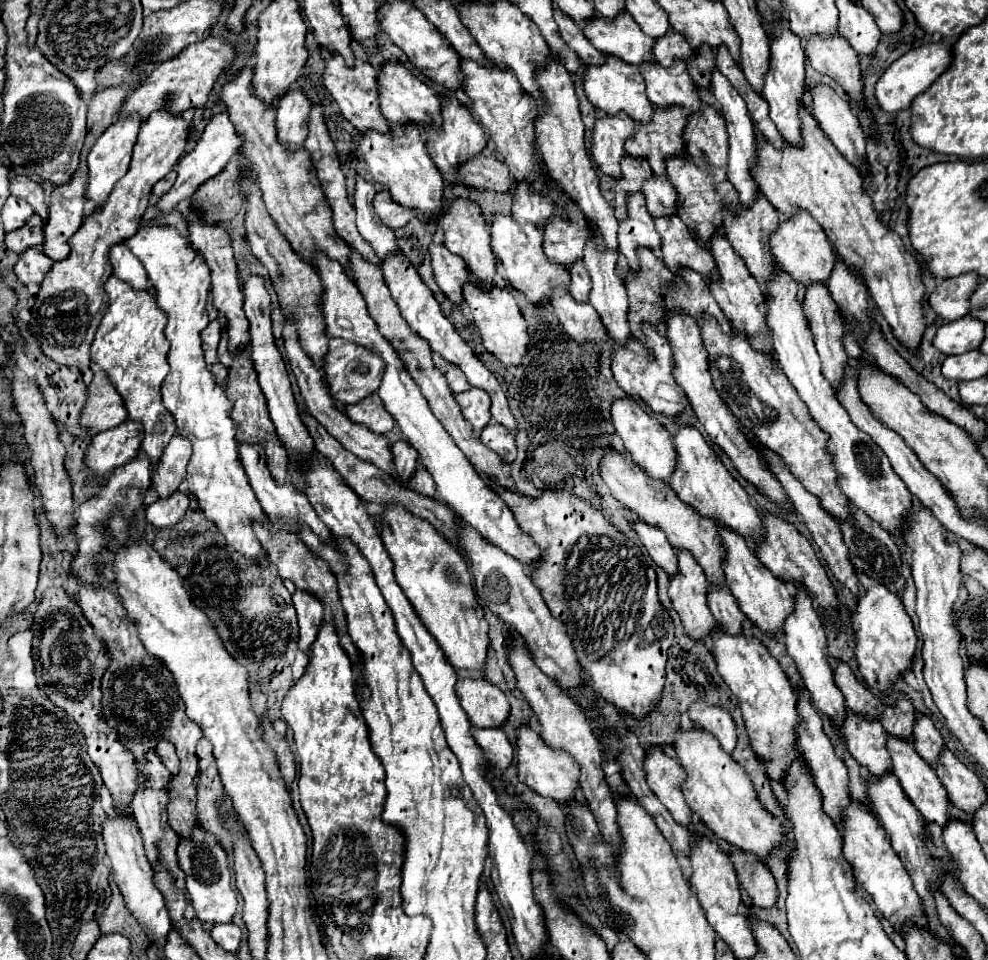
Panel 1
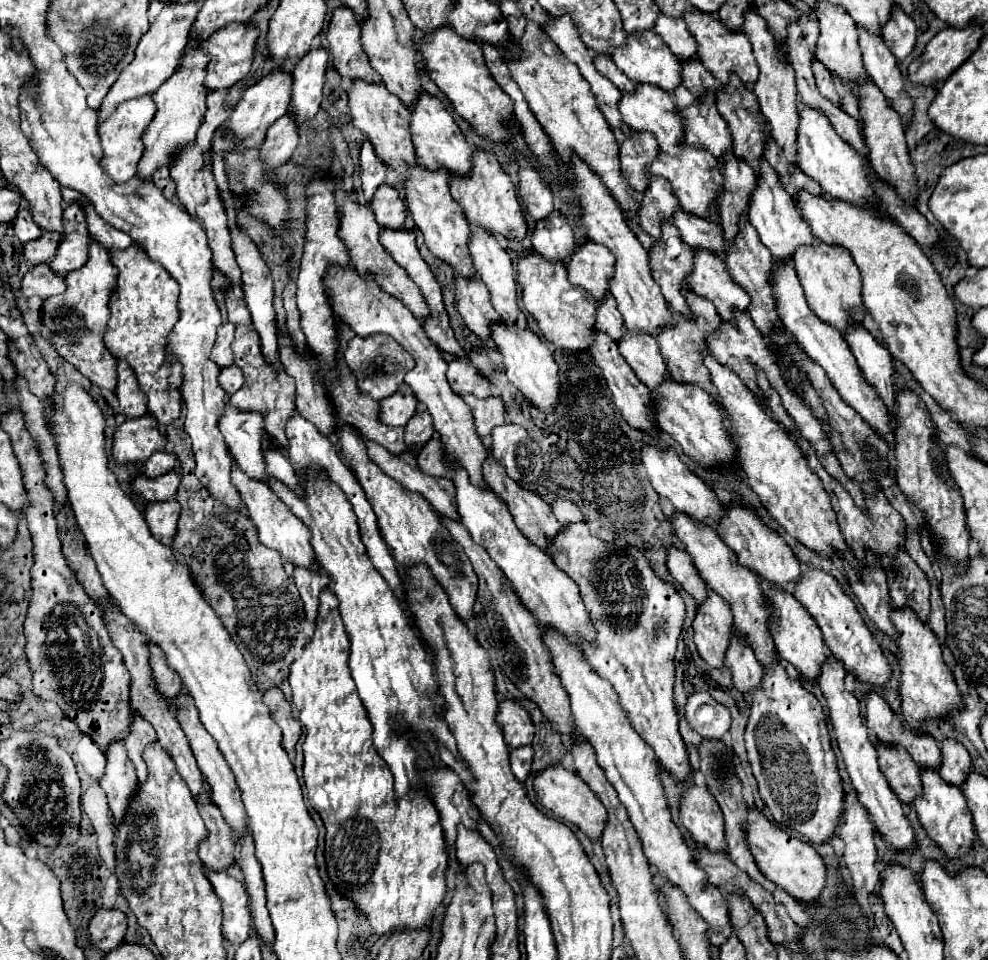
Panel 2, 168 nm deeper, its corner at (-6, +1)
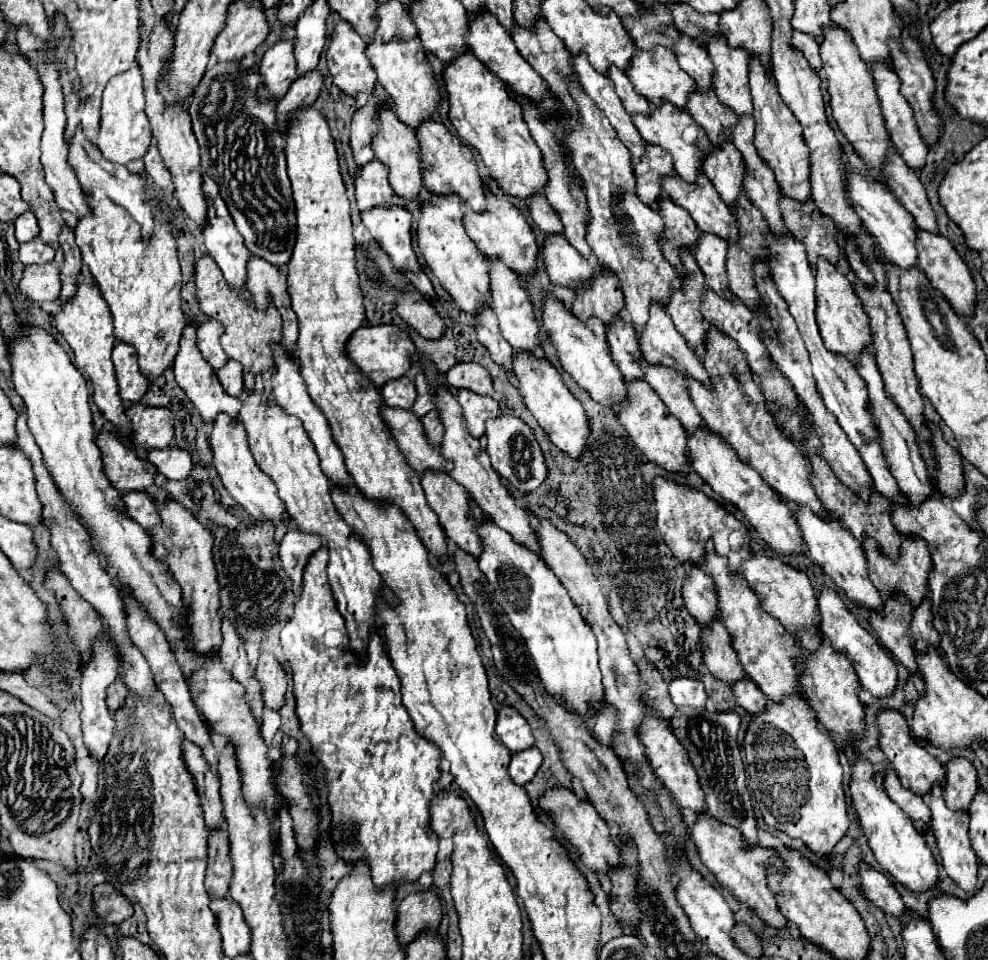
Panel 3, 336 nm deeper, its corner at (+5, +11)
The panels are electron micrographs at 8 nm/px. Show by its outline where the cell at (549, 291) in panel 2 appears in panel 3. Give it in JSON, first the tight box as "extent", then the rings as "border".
{"extent":[542,296,626,412],"border":[[[554,296],[544,298],[542,312],[544,312],[542,324],[546,326],[546,330],[552,338],[552,344],[558,350],[562,368],[572,376],[572,380],[580,388],[584,388],[592,396],[594,402],[598,402],[602,406],[608,406],[614,412],[618,412],[620,404],[626,398],[626,386],[624,386],[624,378],[620,374],[620,368],[612,360],[612,352],[608,350],[606,326],[598,318],[592,318],[592,322],[586,322],[586,324],[580,322]]]}

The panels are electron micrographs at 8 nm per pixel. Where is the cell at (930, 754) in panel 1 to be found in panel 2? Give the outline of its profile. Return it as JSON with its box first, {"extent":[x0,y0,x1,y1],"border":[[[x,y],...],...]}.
{"extent":[937,738,971,786],"border":[[[945,738],[941,742],[941,766],[937,772],[949,784],[961,786],[963,776],[967,776],[967,772],[971,772],[971,756],[965,750],[965,746],[953,738]]]}

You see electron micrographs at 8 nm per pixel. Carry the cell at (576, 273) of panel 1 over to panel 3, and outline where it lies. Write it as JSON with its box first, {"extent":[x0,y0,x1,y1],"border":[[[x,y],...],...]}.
{"extent":[608,318,644,382],"border":[[[616,318],[612,326],[608,326],[608,344],[612,350],[612,358],[616,358],[620,372],[626,382],[644,380],[644,372],[640,362],[644,362],[638,334],[632,324],[626,324],[622,318]]]}

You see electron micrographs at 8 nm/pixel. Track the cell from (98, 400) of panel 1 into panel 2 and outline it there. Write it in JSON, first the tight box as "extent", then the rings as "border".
{"extent":[115,362,147,420],"border":[[[123,362],[117,364],[115,398],[119,400],[119,412],[125,418],[131,420],[131,418],[139,418],[139,416],[147,414],[147,400],[143,400],[143,394],[139,392],[139,384],[135,380],[135,374]]]}

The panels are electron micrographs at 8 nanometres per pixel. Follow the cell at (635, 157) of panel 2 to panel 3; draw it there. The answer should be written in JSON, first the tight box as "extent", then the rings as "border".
{"extent":[634,144,676,206],"border":[[[648,144],[648,154],[644,154],[640,162],[634,162],[634,172],[636,172],[638,198],[646,206],[656,206],[662,194],[660,178],[676,174],[672,156],[668,154],[668,150],[660,146],[650,146],[650,144]]]}

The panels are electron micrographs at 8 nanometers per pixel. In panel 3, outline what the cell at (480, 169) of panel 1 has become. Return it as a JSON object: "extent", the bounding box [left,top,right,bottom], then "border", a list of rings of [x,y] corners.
{"extent":[528,194,564,236],"border":[[[534,194],[528,202],[528,208],[532,212],[532,218],[536,222],[536,226],[546,234],[546,236],[552,236],[552,234],[562,234],[564,226],[560,222],[560,216],[554,212],[554,208],[550,206],[550,202],[546,202],[544,196],[540,194]]]}

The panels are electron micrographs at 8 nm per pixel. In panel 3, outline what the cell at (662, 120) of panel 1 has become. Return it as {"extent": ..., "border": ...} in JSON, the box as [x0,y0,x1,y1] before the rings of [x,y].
{"extent":[662,174,740,240],"border":[[[676,174],[664,178],[662,188],[664,194],[672,198],[672,202],[688,210],[688,214],[694,218],[694,222],[702,232],[720,236],[722,240],[740,238],[732,212],[728,210],[728,206],[724,206],[720,194],[716,194],[716,188],[712,186],[712,182],[708,182],[704,174],[696,180],[696,186],[684,182]]]}

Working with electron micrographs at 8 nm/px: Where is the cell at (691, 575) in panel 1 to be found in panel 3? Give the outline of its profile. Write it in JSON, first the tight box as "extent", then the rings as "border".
{"extent":[702,622,746,686],"border":[[[714,622],[710,630],[702,630],[704,644],[704,664],[714,678],[720,682],[734,686],[740,680],[746,680],[744,666],[736,658],[736,650],[732,648],[732,638],[722,622]]]}

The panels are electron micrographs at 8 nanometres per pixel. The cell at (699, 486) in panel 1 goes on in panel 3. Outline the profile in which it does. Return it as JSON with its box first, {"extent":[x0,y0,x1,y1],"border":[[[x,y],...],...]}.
{"extent":[744,550,822,654],"border":[[[756,550],[754,556],[744,562],[744,578],[748,586],[752,586],[754,594],[760,600],[764,612],[772,614],[786,630],[794,632],[800,638],[804,650],[814,654],[820,646],[822,630],[820,630],[820,614],[816,606],[816,592],[806,574],[784,566],[778,558],[768,558],[764,552]]]}

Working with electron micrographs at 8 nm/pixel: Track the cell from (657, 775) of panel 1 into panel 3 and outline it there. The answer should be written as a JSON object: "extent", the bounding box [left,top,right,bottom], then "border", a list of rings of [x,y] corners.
{"extent":[692,814,788,930],"border":[[[700,814],[696,820],[696,826],[692,828],[692,842],[698,848],[700,860],[708,866],[708,870],[716,876],[716,882],[730,890],[732,896],[746,904],[754,914],[760,916],[760,920],[774,930],[786,930],[788,928],[788,920],[778,912],[778,902],[774,892],[768,888],[768,878],[766,878],[766,870],[770,866],[778,868],[784,866],[784,862],[780,862],[780,858],[776,858],[774,850],[762,848],[760,844],[756,846],[748,846],[740,834],[740,830],[724,826],[720,822],[716,822],[712,816],[708,814]]]}

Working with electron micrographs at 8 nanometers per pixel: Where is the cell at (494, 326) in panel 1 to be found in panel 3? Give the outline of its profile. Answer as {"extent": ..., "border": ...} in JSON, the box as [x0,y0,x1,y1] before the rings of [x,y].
{"extent":[514,352,590,458],"border":[[[524,352],[514,358],[514,374],[518,378],[518,392],[522,394],[528,410],[538,420],[542,430],[550,436],[554,446],[564,452],[568,458],[580,458],[586,450],[586,442],[590,436],[590,420],[582,404],[572,396],[572,392],[562,384],[560,372],[546,360],[532,354],[528,358]]]}

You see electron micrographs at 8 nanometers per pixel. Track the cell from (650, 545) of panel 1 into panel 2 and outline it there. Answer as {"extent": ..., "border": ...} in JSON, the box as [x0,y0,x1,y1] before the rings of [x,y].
{"extent":[667,546,705,602],"border":[[[669,546],[667,548],[667,568],[671,572],[671,576],[681,584],[681,588],[685,588],[697,602],[705,600],[705,582],[699,576],[697,568],[693,566],[691,556],[687,556],[687,552]]]}

